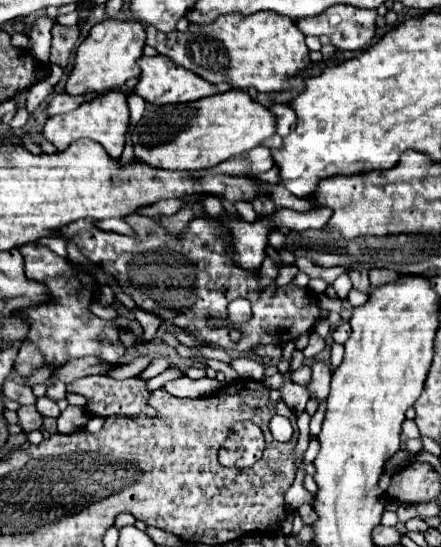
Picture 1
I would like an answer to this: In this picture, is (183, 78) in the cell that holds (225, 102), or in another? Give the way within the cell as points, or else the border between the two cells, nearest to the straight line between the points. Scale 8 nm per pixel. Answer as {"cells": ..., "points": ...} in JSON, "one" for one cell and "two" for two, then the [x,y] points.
{"cells":"two","points":[[149,107],[190,103],[193,101],[198,101],[203,97],[210,97],[211,95],[218,95],[219,93],[230,91],[232,88]]}

